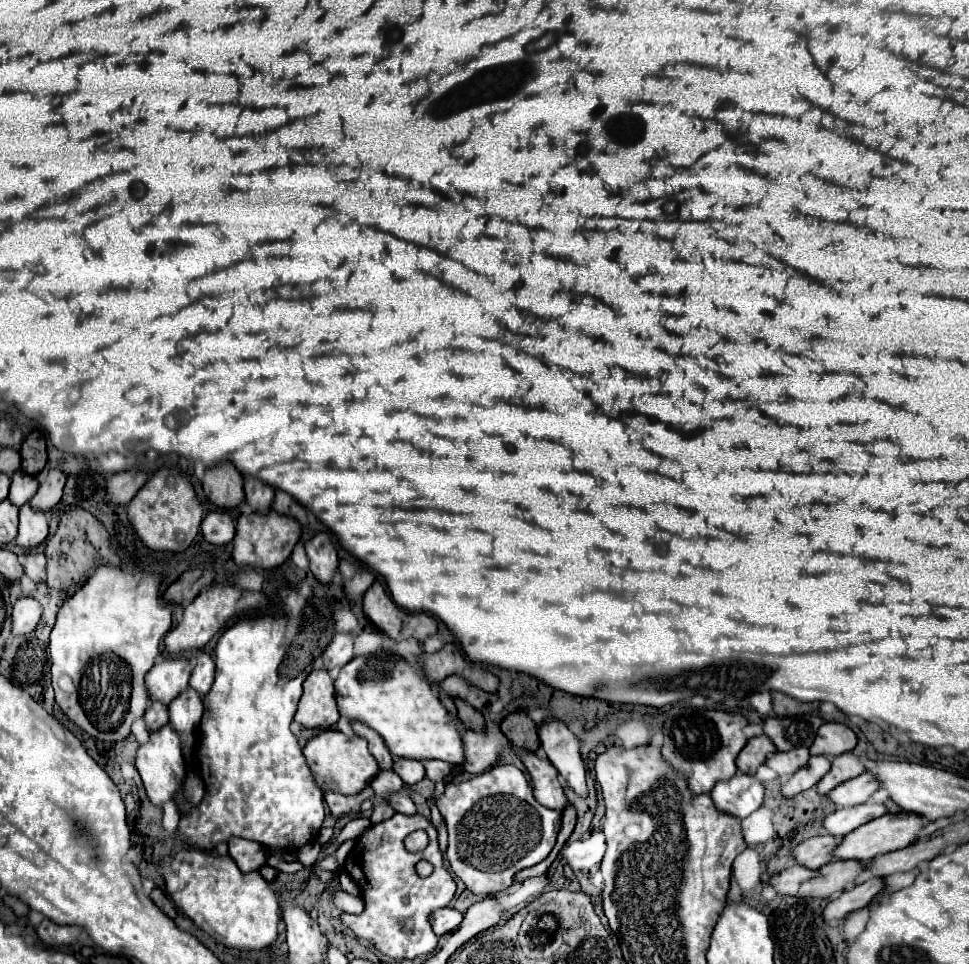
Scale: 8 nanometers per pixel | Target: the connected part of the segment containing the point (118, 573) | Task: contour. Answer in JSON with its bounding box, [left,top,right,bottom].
[49,566,191,742]

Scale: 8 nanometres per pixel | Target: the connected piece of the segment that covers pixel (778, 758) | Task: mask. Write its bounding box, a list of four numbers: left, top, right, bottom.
[765,746,809,776]

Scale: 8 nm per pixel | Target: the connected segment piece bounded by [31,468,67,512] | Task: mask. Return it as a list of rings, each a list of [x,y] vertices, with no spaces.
[[[51,468],[49,474],[47,474],[45,484],[41,484],[39,490],[37,490],[37,494],[31,498],[31,506],[33,506],[33,510],[49,512],[49,510],[61,500],[65,480],[67,480],[67,476],[65,476],[61,470]]]

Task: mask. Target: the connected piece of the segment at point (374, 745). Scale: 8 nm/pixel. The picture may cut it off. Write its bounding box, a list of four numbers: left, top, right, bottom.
[353,722,393,770]

